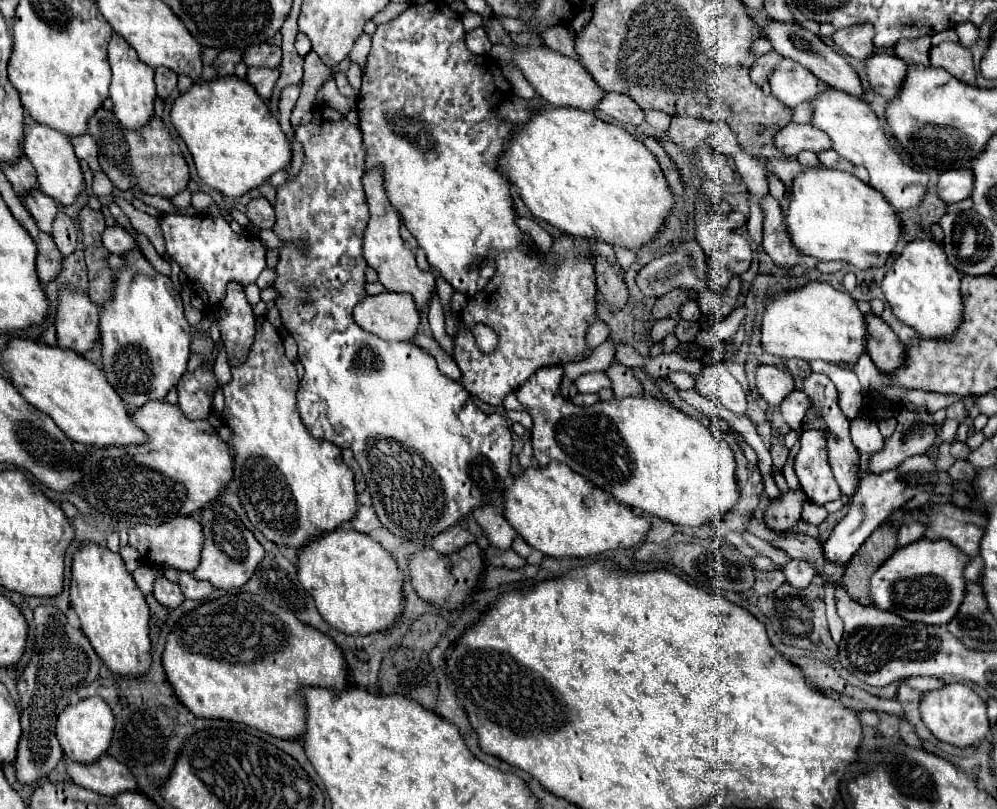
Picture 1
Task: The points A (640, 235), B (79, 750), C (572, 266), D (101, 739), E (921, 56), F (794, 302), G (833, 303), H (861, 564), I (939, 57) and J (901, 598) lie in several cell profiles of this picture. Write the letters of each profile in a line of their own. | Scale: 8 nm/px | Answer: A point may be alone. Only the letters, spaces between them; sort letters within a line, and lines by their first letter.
A
B D
C
E
F G
H
I
J

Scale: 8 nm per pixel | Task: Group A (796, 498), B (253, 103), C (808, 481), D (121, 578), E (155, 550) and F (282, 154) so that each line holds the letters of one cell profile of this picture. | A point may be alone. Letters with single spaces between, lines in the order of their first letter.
A
B F
C
D
E

